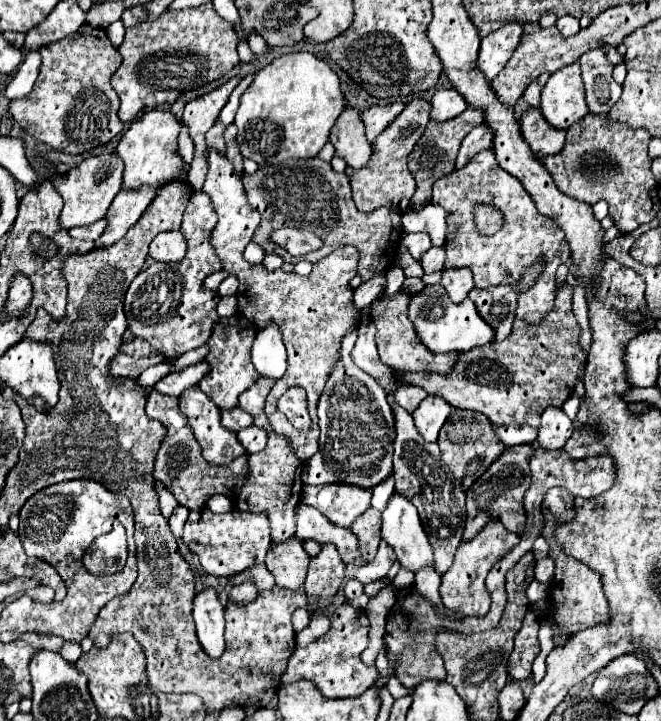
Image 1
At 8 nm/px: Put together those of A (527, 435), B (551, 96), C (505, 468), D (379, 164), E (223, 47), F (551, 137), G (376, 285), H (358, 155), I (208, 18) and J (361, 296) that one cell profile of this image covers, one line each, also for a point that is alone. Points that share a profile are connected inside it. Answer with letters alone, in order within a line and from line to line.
A
B
C
D
E I
F
G J
H

